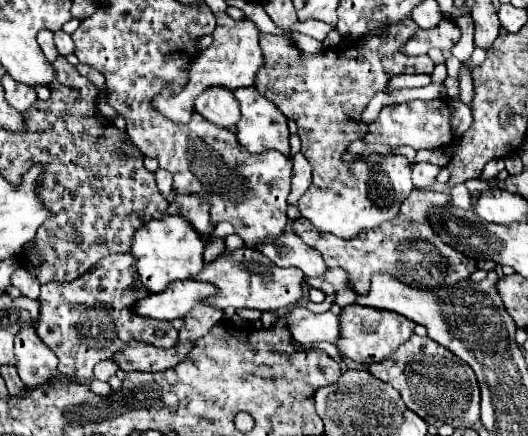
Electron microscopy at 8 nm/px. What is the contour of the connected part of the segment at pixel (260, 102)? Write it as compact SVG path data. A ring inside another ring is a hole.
M256 86L238 88L238 90L234 90L234 96L240 102L240 110L242 110L242 118L236 124L238 142L252 154L258 154L262 150L278 150L278 152L288 156L290 154L288 118L282 116L282 112L274 106L274 102L270 102L264 94L260 94Z

